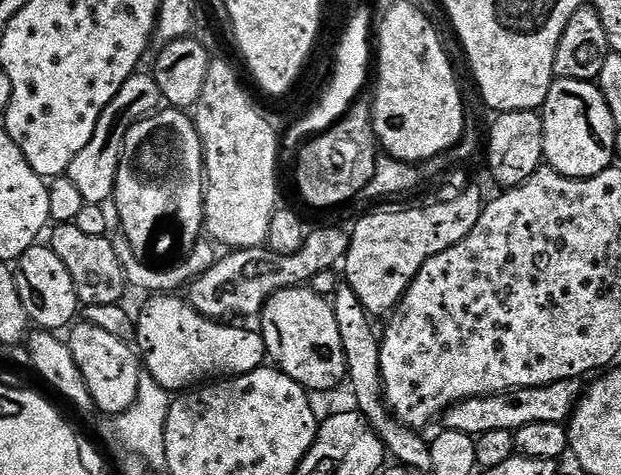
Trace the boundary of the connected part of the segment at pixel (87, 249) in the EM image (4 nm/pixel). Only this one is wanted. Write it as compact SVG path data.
M70 222L58 223L54 229L50 231L52 234L49 245L53 253L61 259L61 264L65 264L65 269L69 271L80 303L84 307L122 303L123 293L129 290L129 283L127 273L123 270L115 251L115 242L110 237L89 236Z

